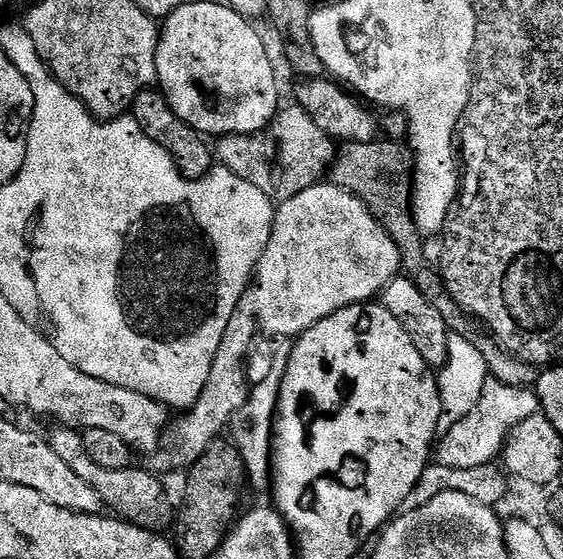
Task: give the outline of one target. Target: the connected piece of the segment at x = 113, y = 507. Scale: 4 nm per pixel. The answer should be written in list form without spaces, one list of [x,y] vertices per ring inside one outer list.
[[[59,425],[51,427],[48,442],[52,453],[62,458],[68,465],[68,469],[73,469],[87,485],[92,485],[92,489],[100,493],[102,506],[107,512],[113,513],[117,518],[132,523],[136,527],[144,527],[147,531],[155,533],[161,532],[163,530],[161,527],[166,527],[169,523],[171,526],[170,503],[166,500],[166,491],[162,488],[161,481],[158,480],[161,478],[155,472],[149,469],[141,471],[138,465],[117,470],[104,469],[103,466],[94,464],[83,451],[81,430]]]

